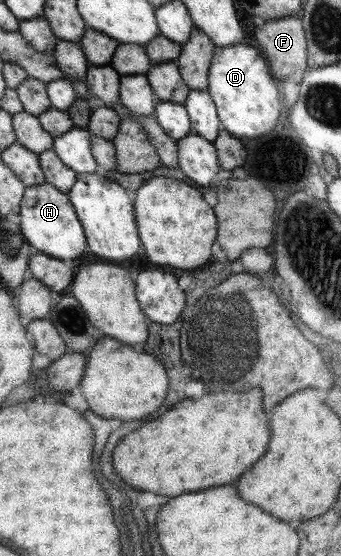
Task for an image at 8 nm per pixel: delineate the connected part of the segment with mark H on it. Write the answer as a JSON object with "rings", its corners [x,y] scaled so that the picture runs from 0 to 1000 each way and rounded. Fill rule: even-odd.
{"rings":[[[135,327],[76,336],[53,385],[65,421],[73,421],[76,435],[97,442],[106,453],[147,457],[147,462],[170,468],[211,468],[235,460],[235,453],[246,453],[255,435],[243,406],[194,345],[173,344]]]}

